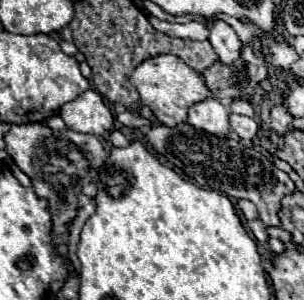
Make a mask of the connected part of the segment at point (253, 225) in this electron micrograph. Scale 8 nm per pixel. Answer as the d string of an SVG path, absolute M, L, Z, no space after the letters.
M255 219L255 221L247 221L247 225L249 225L249 229L253 231L253 235L255 235L255 239L257 239L259 243L267 243L267 241L269 241L267 225L265 225L263 221L259 221L259 219Z

